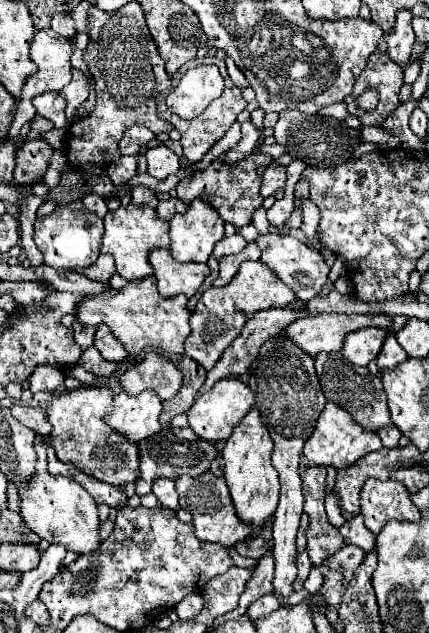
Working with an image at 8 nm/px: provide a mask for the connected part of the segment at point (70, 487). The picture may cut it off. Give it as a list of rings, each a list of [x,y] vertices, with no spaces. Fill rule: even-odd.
[[[35,435],[35,447],[37,447],[35,475],[29,481],[23,481],[23,485],[17,485],[21,517],[41,539],[61,543],[69,551],[75,551],[77,555],[97,549],[101,539],[99,539],[99,515],[93,497],[89,497],[89,493],[77,481],[69,477],[57,477],[47,471],[47,449],[45,449],[47,443],[43,435]]]

